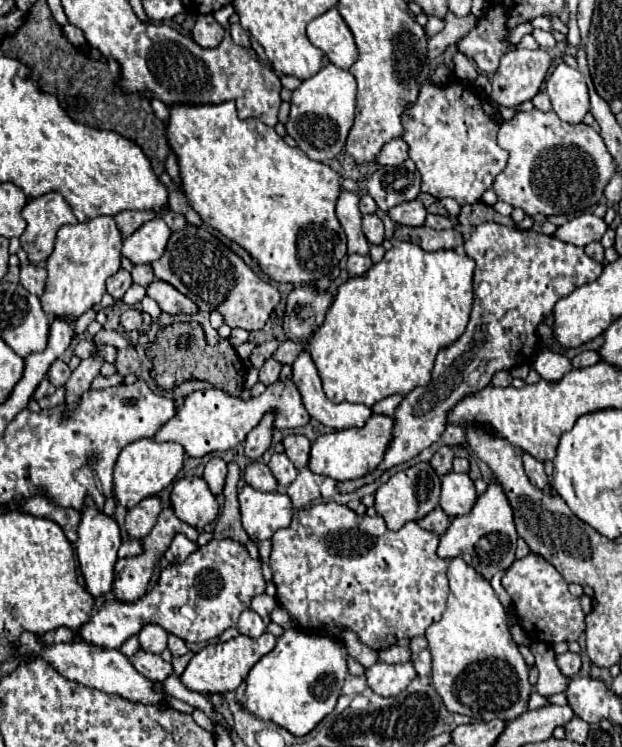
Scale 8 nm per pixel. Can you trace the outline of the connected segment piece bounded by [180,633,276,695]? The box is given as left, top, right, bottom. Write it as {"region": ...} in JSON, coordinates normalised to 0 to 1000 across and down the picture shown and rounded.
{"region":[[[424,847],[415,855],[395,853],[395,850],[383,850],[370,858],[354,858],[347,863],[334,863],[325,871],[318,871],[305,888],[299,890],[296,901],[289,904],[289,912],[296,914],[296,920],[302,920],[305,925],[318,925],[328,930],[341,930],[341,928],[363,928],[363,925],[376,925],[392,906],[399,904],[399,898],[408,893],[408,888],[424,880],[428,874],[434,874],[444,863],[444,853],[437,847]]]}

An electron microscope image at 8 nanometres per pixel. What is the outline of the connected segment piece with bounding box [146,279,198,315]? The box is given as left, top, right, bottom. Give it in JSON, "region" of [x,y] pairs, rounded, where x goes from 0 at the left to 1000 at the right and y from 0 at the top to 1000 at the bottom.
{"region":[[[248,373],[238,384],[235,384],[238,398],[244,398],[260,416],[283,422],[283,419],[315,419],[318,411],[299,398],[293,395],[286,387],[280,387],[273,379]]]}

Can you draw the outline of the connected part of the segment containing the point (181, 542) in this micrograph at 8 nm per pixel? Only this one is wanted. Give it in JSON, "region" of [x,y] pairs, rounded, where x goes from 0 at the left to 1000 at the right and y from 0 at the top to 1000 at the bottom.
{"region":[[[283,714],[277,719],[277,727],[273,732],[267,735],[264,746],[273,751],[273,754],[293,754],[305,740],[312,740],[312,735],[318,735],[318,730],[312,724],[305,724],[296,714]]]}

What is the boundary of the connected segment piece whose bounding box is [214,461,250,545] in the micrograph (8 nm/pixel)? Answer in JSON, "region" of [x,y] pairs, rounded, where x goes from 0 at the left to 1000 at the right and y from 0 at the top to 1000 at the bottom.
{"region":[[[370,617],[367,620],[367,641],[363,641],[363,652],[360,652],[363,673],[357,679],[354,692],[347,695],[344,722],[373,722],[373,724],[383,724],[386,730],[395,730],[402,724],[402,719],[395,716],[395,711],[389,708],[389,700],[386,700],[383,657],[379,657],[383,644],[386,644],[386,628],[376,617]]]}

